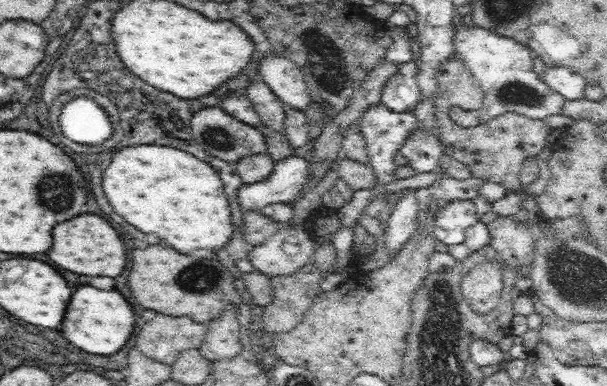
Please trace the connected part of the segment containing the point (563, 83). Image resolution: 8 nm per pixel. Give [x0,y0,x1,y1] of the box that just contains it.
[541,66,588,100]

